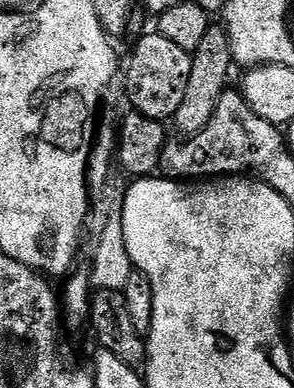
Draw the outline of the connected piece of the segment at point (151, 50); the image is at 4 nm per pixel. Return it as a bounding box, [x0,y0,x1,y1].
[123,30,192,122]

